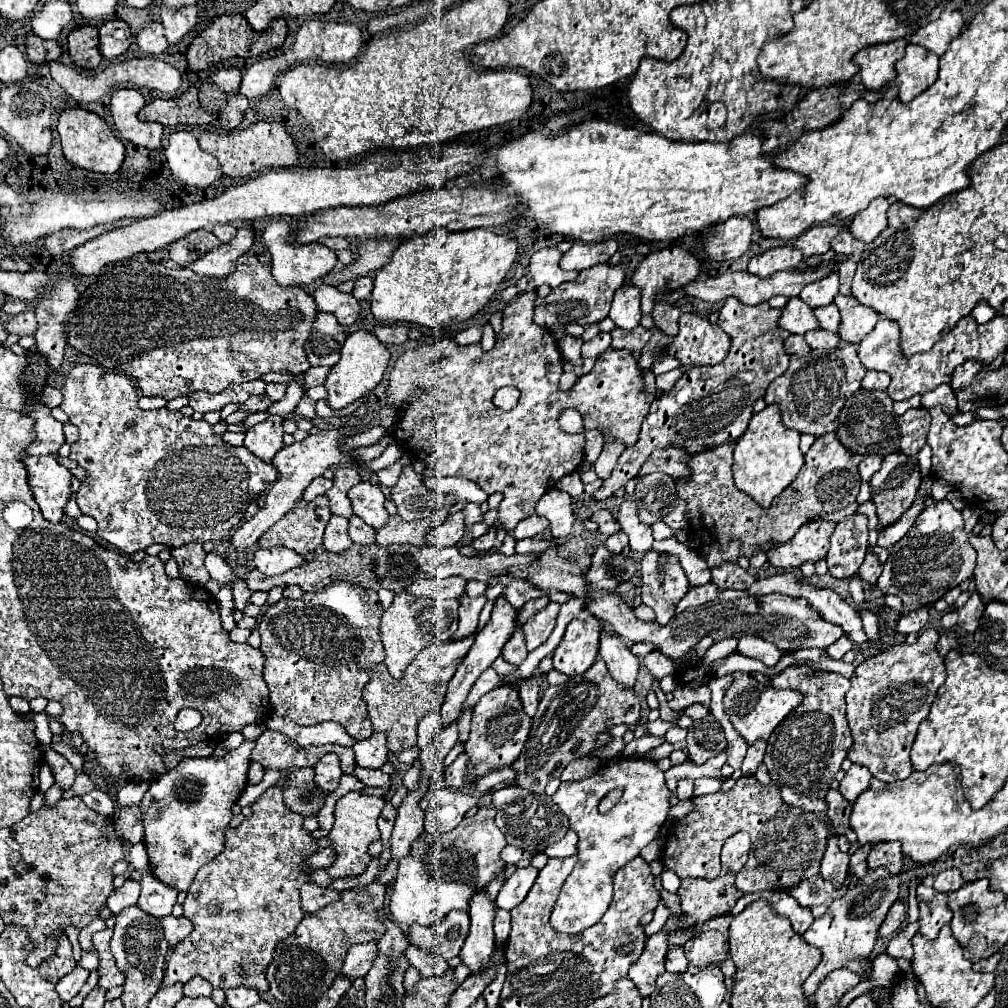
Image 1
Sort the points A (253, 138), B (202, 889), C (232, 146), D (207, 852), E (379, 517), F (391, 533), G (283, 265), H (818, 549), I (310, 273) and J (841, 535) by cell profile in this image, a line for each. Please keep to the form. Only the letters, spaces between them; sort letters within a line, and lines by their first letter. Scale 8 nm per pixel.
A C
B
D
E
F
G I
H
J

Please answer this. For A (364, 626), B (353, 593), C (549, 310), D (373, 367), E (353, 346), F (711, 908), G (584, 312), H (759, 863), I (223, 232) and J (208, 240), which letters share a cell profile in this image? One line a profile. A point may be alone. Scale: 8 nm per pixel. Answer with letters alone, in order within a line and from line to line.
A B
C G
D E
F
H
I
J

